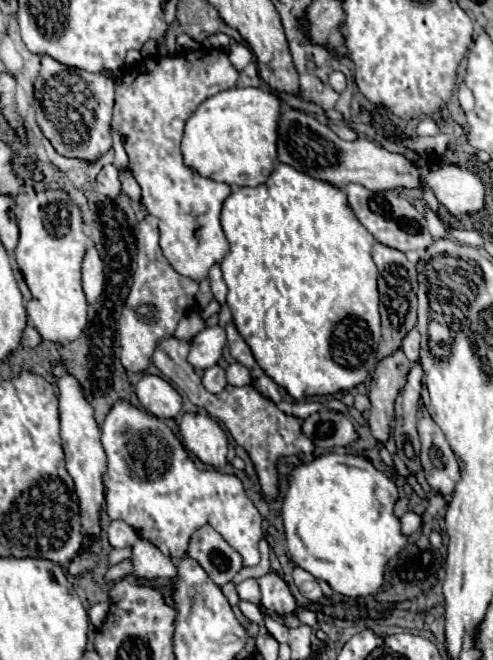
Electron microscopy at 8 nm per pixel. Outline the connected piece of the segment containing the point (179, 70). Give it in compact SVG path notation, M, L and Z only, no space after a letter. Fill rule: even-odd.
M202 47L202 49L186 51L176 57L164 55L164 57L142 59L126 75L114 79L116 97L114 97L112 127L120 133L124 149L130 157L130 171L138 181L138 185L142 187L142 205L150 215L158 217L160 247L164 257L180 275L190 277L194 281L208 277L208 269L214 263L222 261L222 257L226 257L226 253L230 251L230 245L220 227L220 211L222 211L224 199L232 193L232 187L194 173L194 169L190 169L182 159L180 141L184 135L184 125L192 117L194 109L208 97L236 87L238 75L240 73L230 63L226 51Z

